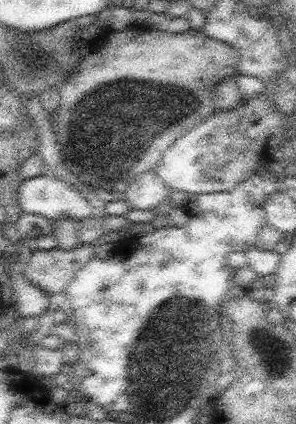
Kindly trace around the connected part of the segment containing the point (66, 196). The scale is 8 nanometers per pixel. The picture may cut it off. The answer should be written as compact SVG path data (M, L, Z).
M39 175L26 179L20 186L18 203L22 213L38 213L54 220L59 218L85 219L91 215L93 205L63 179L47 179Z

